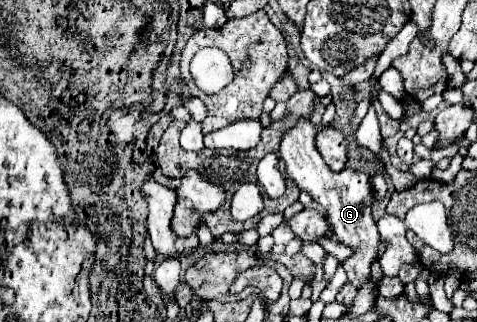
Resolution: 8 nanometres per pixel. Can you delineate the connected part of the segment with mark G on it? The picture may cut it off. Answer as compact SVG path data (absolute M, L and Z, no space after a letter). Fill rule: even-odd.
M299 118L293 128L283 132L279 156L285 160L287 176L301 190L309 192L313 200L317 200L327 210L327 220L337 242L353 250L353 254L347 260L343 260L341 266L345 268L349 282L359 290L367 282L371 282L369 270L379 250L379 232L377 232L375 220L371 218L371 206L373 206L371 182L367 174L357 170L347 168L341 172L331 172L315 148L315 134L317 134L317 128L313 126L313 122L307 118Z

